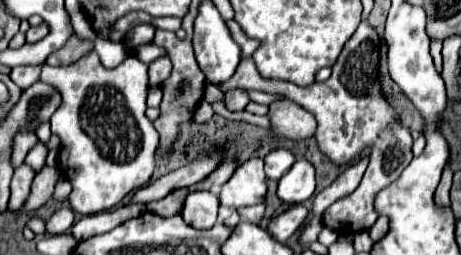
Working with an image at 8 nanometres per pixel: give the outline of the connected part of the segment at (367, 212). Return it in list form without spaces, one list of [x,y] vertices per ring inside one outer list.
[[[363,21],[355,35],[349,37],[349,41],[345,43],[341,55],[337,57],[335,65],[333,65],[333,73],[325,83],[313,83],[309,87],[297,87],[289,81],[279,81],[279,79],[265,79],[253,65],[253,59],[243,59],[233,75],[233,79],[229,79],[229,83],[223,87],[223,91],[227,91],[227,87],[245,87],[245,89],[253,89],[253,91],[263,91],[269,95],[283,95],[295,103],[299,103],[303,109],[311,111],[317,119],[317,133],[315,133],[315,141],[319,151],[331,161],[331,163],[341,166],[348,164],[352,159],[356,158],[365,149],[369,150],[369,167],[365,171],[365,177],[361,181],[361,185],[347,197],[341,197],[339,201],[335,201],[325,213],[323,213],[323,223],[337,231],[337,233],[359,233],[359,231],[367,231],[375,225],[379,213],[375,211],[375,197],[381,189],[389,187],[391,183],[395,183],[399,179],[399,175],[403,173],[403,169],[409,165],[409,161],[413,159],[411,153],[411,145],[413,145],[413,137],[411,131],[403,125],[399,125],[395,121],[395,109],[391,105],[391,101],[385,97],[381,81],[379,81],[379,51],[381,51],[381,37],[377,35],[375,27],[369,25],[369,21]]]

